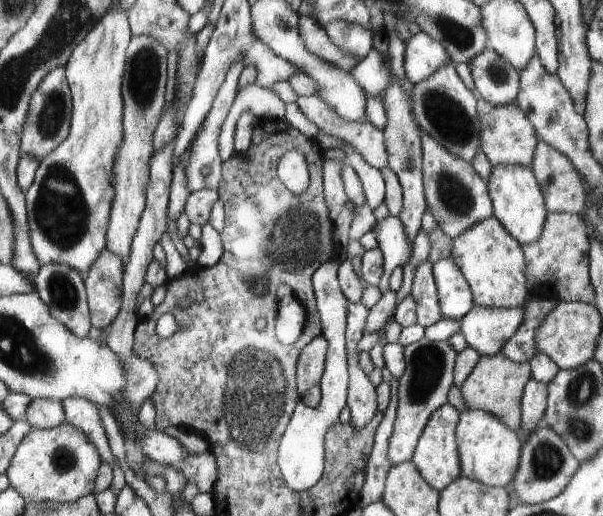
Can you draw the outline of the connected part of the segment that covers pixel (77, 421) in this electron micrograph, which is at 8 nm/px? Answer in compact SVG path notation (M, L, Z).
M77 397L62 400L61 404L66 422L88 436L88 439L95 445L101 462L110 465L113 472L116 458L109 448L105 428L103 428L98 412L99 407L87 399Z

